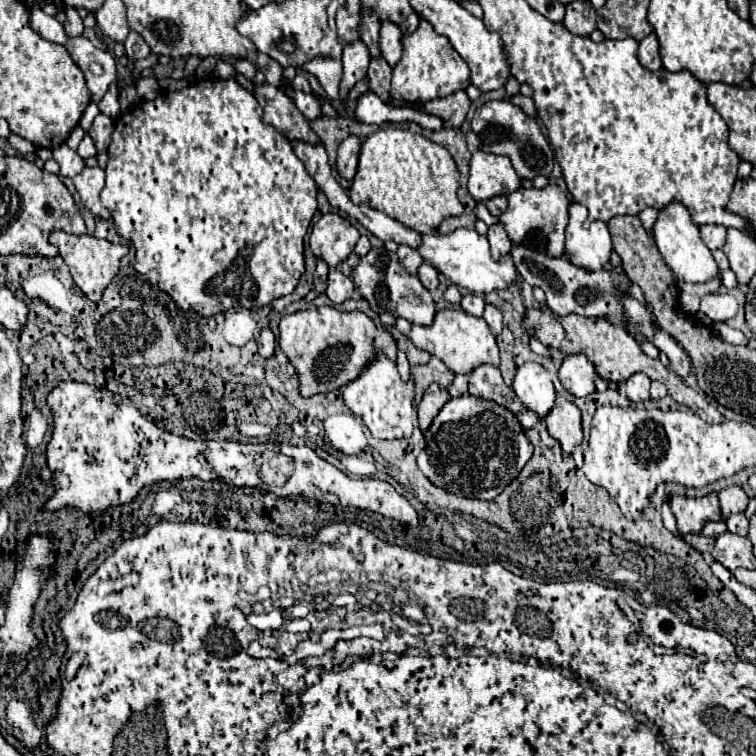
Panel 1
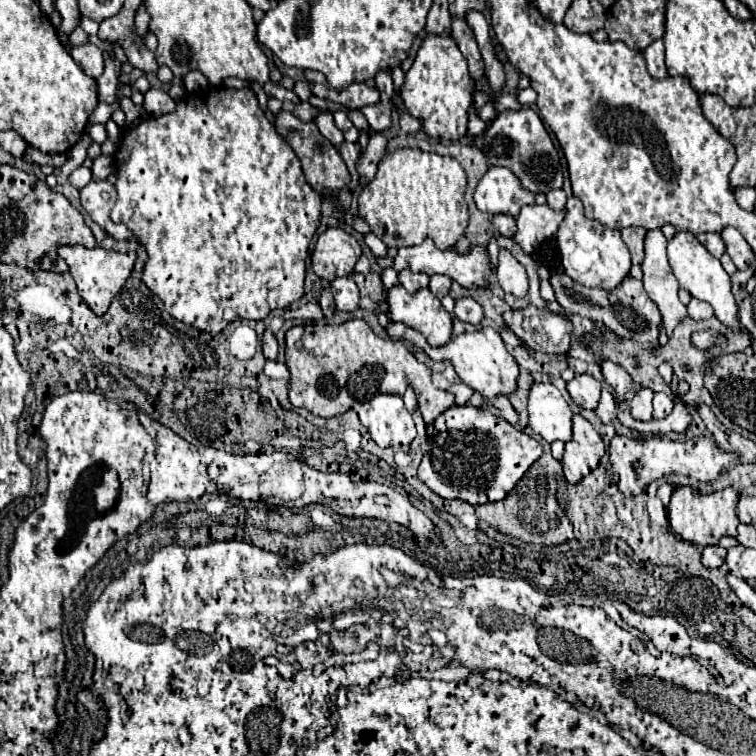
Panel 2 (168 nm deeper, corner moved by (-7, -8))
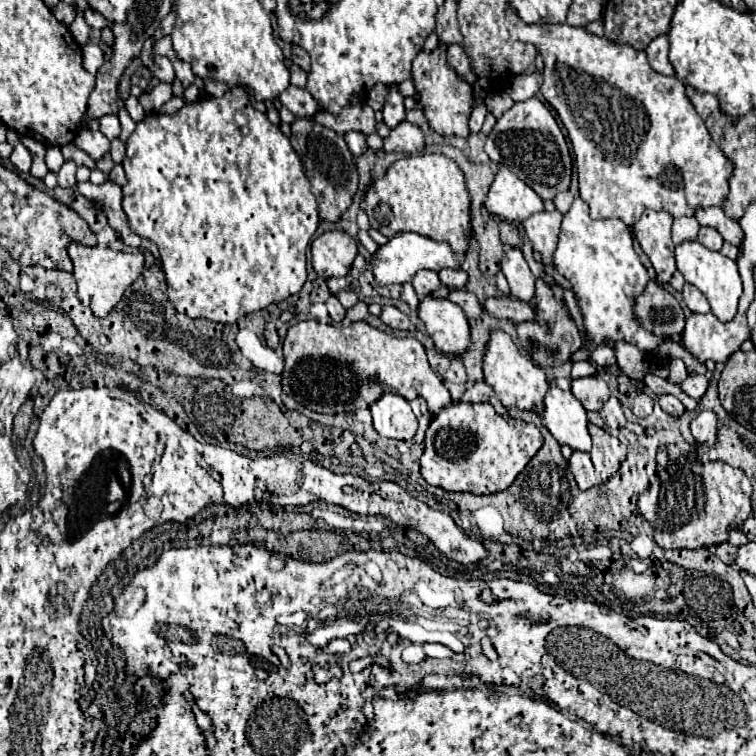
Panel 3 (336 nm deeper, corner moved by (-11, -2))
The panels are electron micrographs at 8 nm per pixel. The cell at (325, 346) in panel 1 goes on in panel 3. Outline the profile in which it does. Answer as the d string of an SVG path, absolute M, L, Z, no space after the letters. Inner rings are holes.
M299 321L289 327L283 353L283 391L315 413L355 413L357 399L379 399L383 393L395 393L405 399L421 395L431 413L439 413L451 403L449 389L429 367L425 349L415 337L393 337L365 321L355 321L347 327Z

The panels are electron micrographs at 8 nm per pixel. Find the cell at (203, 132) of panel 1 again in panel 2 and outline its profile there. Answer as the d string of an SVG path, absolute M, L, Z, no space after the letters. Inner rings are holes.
M209 89L197 95L187 95L177 103L173 113L161 117L149 117L141 125L129 129L121 139L121 145L115 153L117 165L117 203L111 209L111 219L125 223L137 241L147 249L147 265L143 271L143 283L163 301L167 313L185 325L191 325L199 331L207 331L211 335L221 333L231 321L239 319L265 319L273 309L285 309L293 301L299 301L303 295L303 279L305 279L305 257L309 251L309 243L319 227L321 217L321 197L307 185L301 163L293 149L277 135L275 127L269 123L253 91L249 89Z

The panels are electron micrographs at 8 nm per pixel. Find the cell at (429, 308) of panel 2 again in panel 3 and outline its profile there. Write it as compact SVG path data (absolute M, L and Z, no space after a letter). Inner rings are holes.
M433 295L421 297L417 317L425 323L427 335L433 339L437 351L457 355L469 345L469 323L463 309L449 299L437 299Z

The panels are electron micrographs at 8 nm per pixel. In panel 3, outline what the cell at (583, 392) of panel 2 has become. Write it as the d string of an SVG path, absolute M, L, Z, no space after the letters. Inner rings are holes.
M595 375L573 379L571 387L573 387L573 395L583 403L587 411L599 411L603 403L609 399L607 383Z

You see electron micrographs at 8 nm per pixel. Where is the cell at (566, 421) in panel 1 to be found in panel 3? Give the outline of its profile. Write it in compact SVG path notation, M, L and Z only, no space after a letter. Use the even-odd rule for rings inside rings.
M589 423L589 435L593 439L593 449L573 451L569 459L569 471L573 473L579 489L583 491L609 479L627 455L625 445L621 445L619 439L611 437L601 427Z

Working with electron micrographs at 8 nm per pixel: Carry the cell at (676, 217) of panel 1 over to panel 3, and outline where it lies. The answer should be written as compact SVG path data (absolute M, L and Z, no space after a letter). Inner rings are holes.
M683 241L675 247L675 261L677 261L677 271L685 277L687 283L695 285L709 301L713 315L717 315L719 321L727 323L737 315L737 301L741 297L741 277L737 271L735 261L729 257L711 251L703 247L699 241Z

